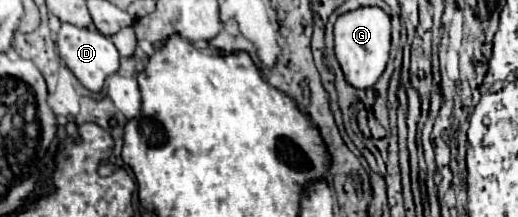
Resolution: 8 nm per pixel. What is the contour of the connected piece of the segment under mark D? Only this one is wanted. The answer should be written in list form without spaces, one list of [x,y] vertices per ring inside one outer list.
[[[61,24],[61,30],[57,32],[57,52],[65,62],[65,66],[75,74],[75,78],[93,94],[101,92],[105,78],[119,70],[119,52],[113,40],[93,28],[77,28],[71,24]]]

